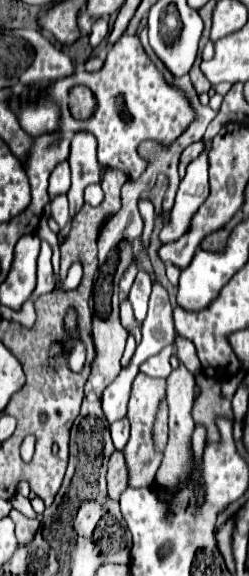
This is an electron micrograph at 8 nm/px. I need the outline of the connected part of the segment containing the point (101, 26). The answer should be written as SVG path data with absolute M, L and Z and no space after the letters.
M99 18L93 22L93 30L91 30L91 36L89 36L89 42L91 46L95 48L101 40L105 40L109 34L109 26L107 26L107 18Z

